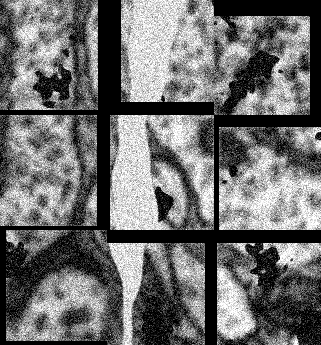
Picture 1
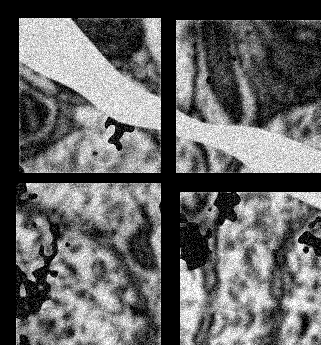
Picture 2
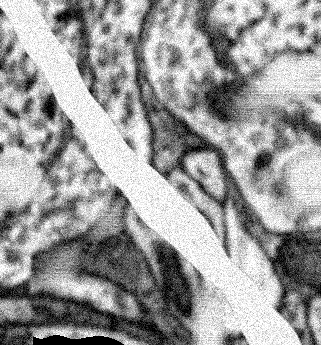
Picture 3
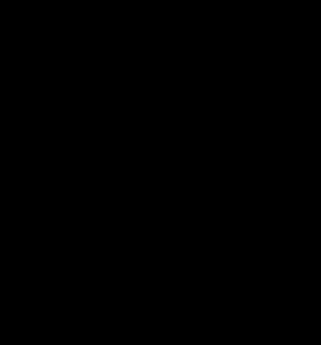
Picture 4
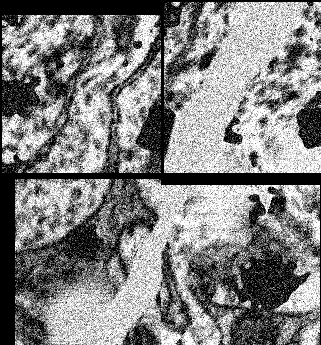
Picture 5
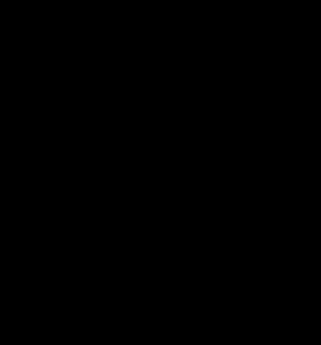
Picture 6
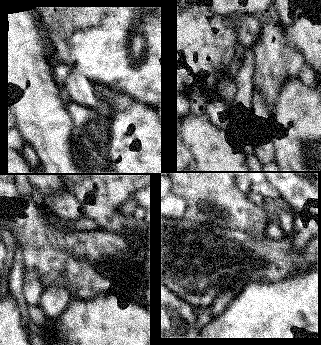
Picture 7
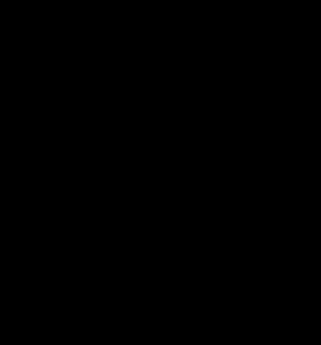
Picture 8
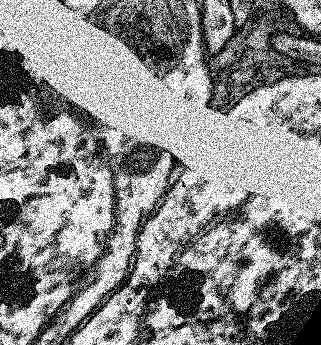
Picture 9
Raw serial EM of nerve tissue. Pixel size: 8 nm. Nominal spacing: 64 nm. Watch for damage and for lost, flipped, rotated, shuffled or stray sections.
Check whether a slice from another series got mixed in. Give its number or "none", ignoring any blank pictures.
7

